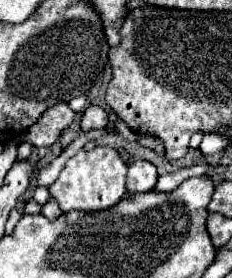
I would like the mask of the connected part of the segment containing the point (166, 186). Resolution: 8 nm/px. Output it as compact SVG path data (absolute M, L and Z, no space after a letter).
M199 164L192 167L185 167L177 172L160 176L154 190L158 192L171 192L176 189L183 181L190 177L198 177L206 173L207 165Z

